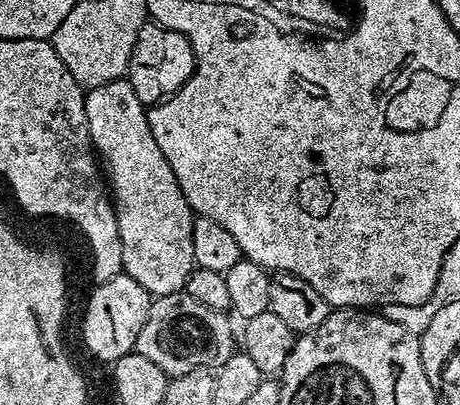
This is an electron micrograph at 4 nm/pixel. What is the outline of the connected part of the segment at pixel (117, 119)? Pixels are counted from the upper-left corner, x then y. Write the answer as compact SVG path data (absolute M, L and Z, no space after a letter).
M121 79L105 85L91 86L84 95L84 115L88 139L106 174L110 200L116 211L123 272L128 273L130 279L134 279L134 283L142 283L144 290L153 298L181 292L194 268L192 260L194 214L178 187L178 179L170 163L166 163L162 151L158 151L158 143L154 143L154 135L150 135L145 105L138 99L131 83L127 79Z

